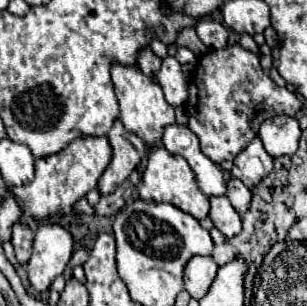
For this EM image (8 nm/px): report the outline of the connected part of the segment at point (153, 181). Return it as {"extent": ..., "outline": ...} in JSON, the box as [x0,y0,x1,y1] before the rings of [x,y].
{"extent":[139,146,209,220],"outline":[[[163,146],[151,150],[151,154],[149,154],[147,168],[143,170],[143,176],[141,176],[139,196],[143,200],[153,198],[157,202],[169,202],[169,204],[177,206],[179,210],[191,214],[197,220],[203,220],[209,214],[209,198],[199,190],[197,178],[195,178],[195,172],[191,170],[191,166],[185,162],[185,158],[169,154]]]}

